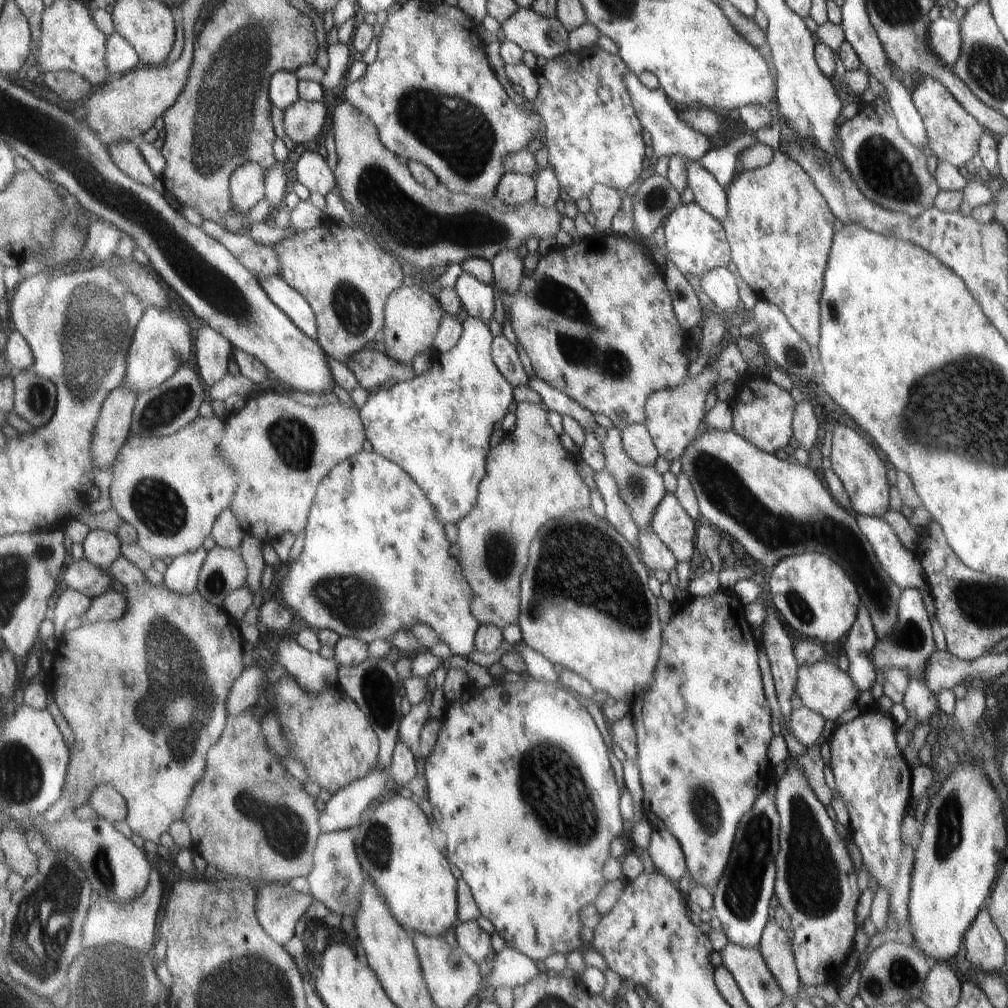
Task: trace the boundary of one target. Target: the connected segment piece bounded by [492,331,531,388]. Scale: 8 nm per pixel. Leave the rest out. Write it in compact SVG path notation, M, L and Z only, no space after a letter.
M496 331L494 344L492 346L492 354L494 361L502 370L505 378L515 387L517 386L530 386L530 374L525 372L519 352L515 345L507 338Z

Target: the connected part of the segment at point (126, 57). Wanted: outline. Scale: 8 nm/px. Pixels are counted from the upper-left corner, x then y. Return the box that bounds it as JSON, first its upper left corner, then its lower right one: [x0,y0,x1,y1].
[106,33,141,76]

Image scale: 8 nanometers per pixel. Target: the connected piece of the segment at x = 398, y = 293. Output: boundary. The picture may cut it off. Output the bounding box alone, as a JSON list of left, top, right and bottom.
[384,283,444,367]

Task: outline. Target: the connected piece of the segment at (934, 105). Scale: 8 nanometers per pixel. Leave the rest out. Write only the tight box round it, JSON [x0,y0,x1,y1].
[910,75,985,169]

